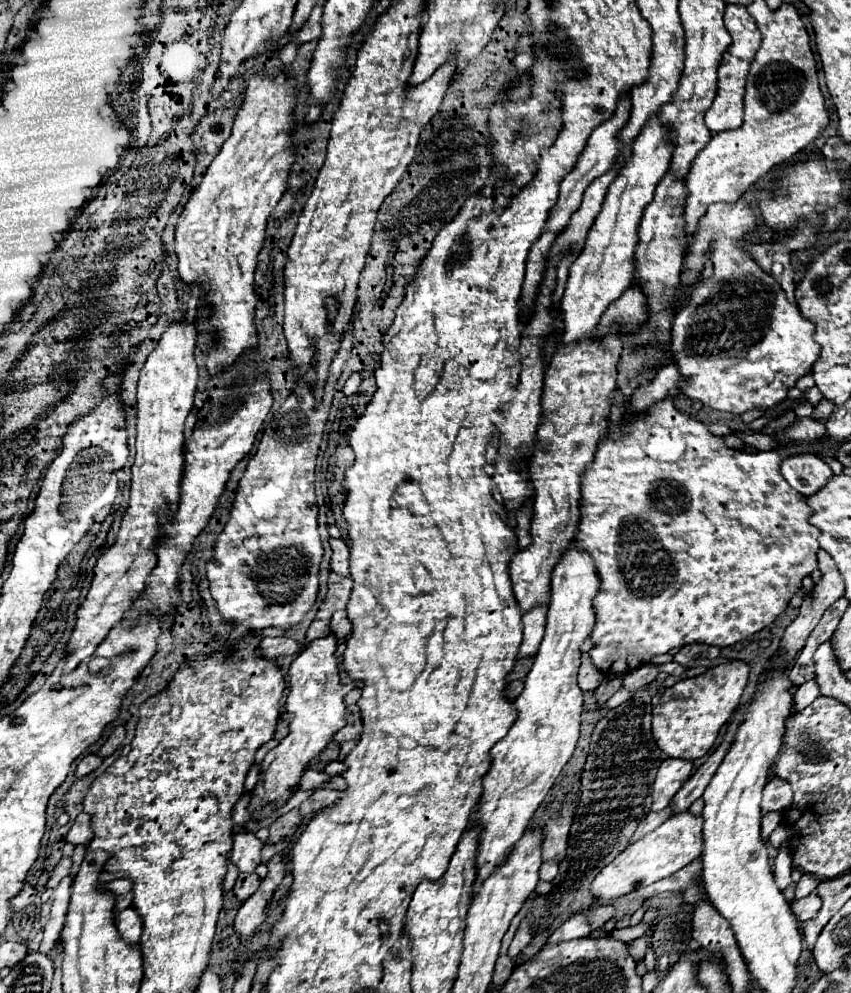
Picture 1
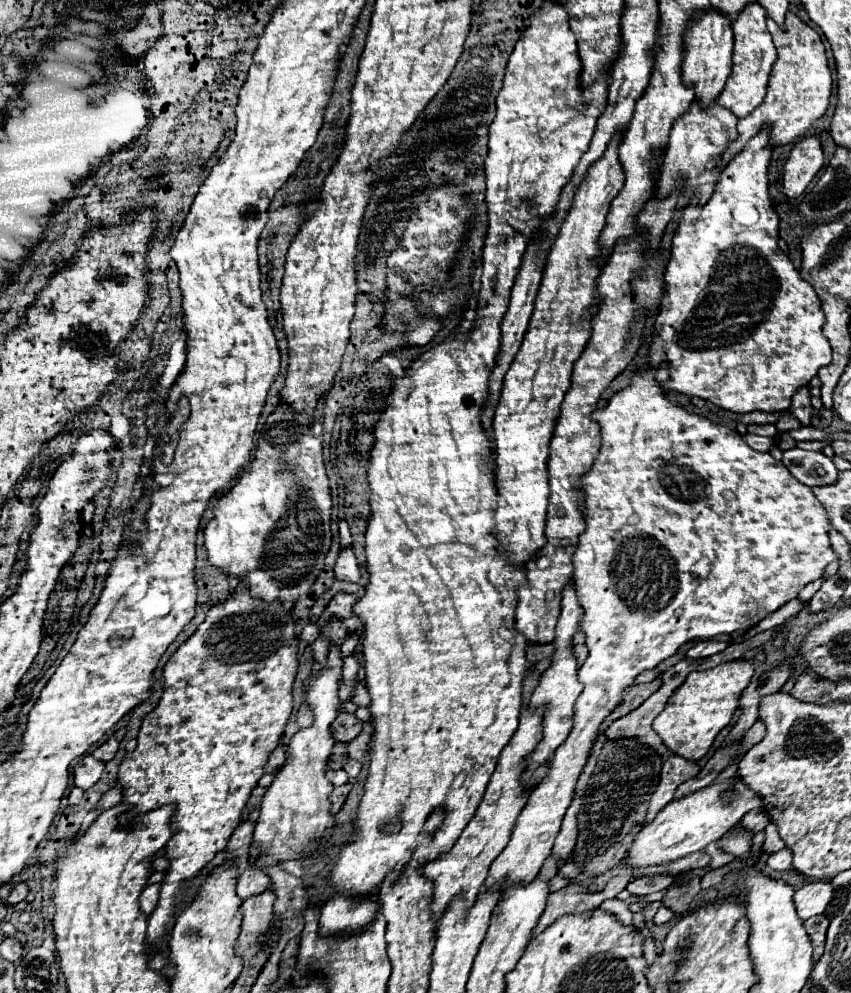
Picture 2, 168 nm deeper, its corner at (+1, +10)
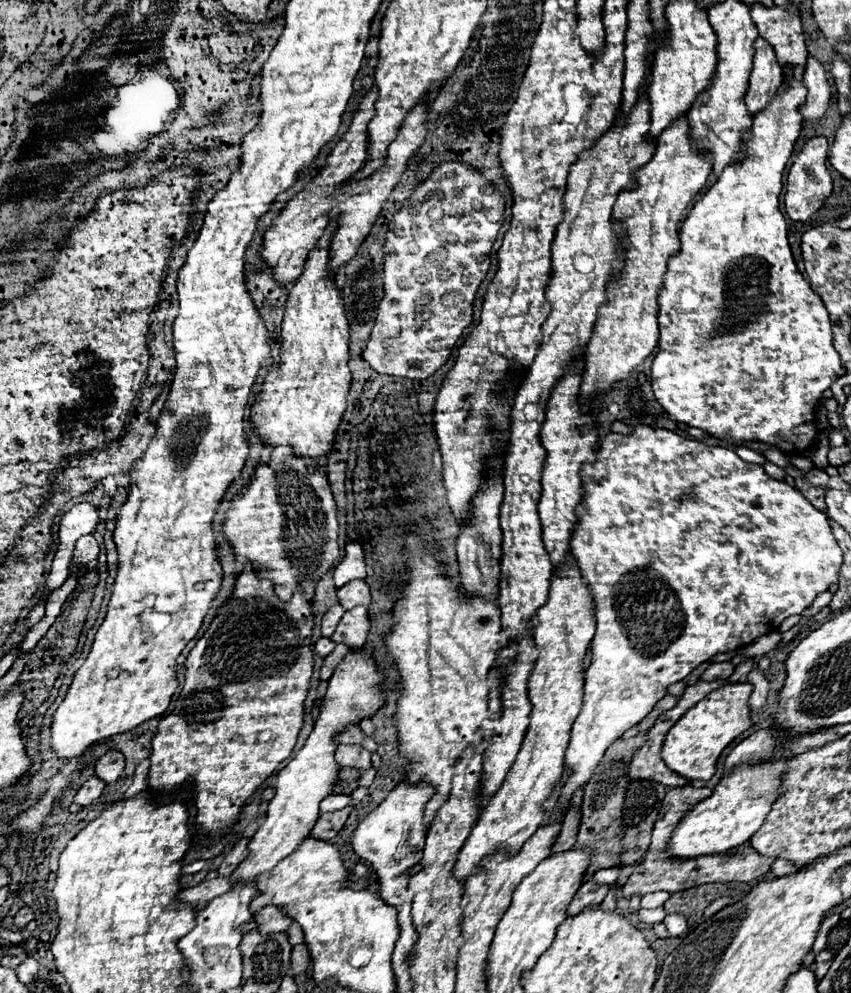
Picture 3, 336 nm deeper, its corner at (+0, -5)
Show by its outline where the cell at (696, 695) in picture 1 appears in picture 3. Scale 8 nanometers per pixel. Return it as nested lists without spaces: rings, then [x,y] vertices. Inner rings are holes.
[[[737,682],[737,684],[725,684],[719,690],[711,692],[701,700],[697,706],[693,706],[671,730],[663,744],[663,760],[665,764],[677,772],[679,776],[687,780],[703,780],[707,782],[715,774],[717,760],[721,752],[745,730],[751,728],[751,710],[749,710],[749,694],[751,684],[749,682]]]

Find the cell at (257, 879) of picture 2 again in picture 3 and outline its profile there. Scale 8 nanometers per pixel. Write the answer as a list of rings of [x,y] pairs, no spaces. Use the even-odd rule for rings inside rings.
[[[263,908],[257,914],[257,924],[261,928],[261,932],[265,934],[277,934],[277,932],[287,932],[287,928],[291,926],[291,918],[285,916],[279,908]]]

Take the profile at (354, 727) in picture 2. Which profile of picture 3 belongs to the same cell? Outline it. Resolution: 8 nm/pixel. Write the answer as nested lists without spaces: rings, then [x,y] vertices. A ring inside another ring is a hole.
[[[341,744],[339,750],[337,750],[337,762],[341,766],[367,770],[367,768],[371,768],[371,754],[363,746],[359,746],[359,744],[355,744],[355,746]]]

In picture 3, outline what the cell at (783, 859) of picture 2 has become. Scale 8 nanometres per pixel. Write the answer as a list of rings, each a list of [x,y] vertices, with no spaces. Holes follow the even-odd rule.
[[[777,858],[777,860],[773,860],[773,864],[771,864],[771,872],[775,874],[775,876],[789,876],[789,874],[793,874],[797,868],[793,868],[793,862],[791,860],[783,860],[783,858]]]

